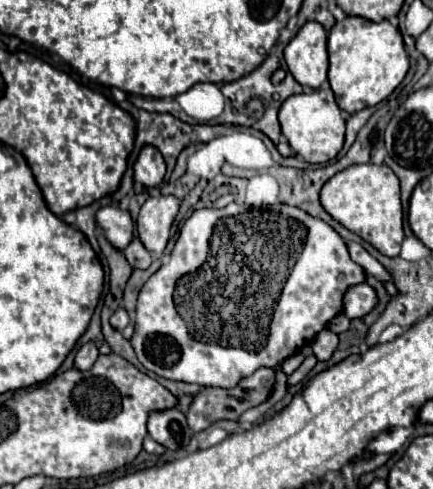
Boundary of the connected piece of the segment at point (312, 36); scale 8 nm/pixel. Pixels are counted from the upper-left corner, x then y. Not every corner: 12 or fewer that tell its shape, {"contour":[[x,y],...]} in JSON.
{"contour":[[309,21],[285,47],[295,81],[327,81],[327,33]]}

